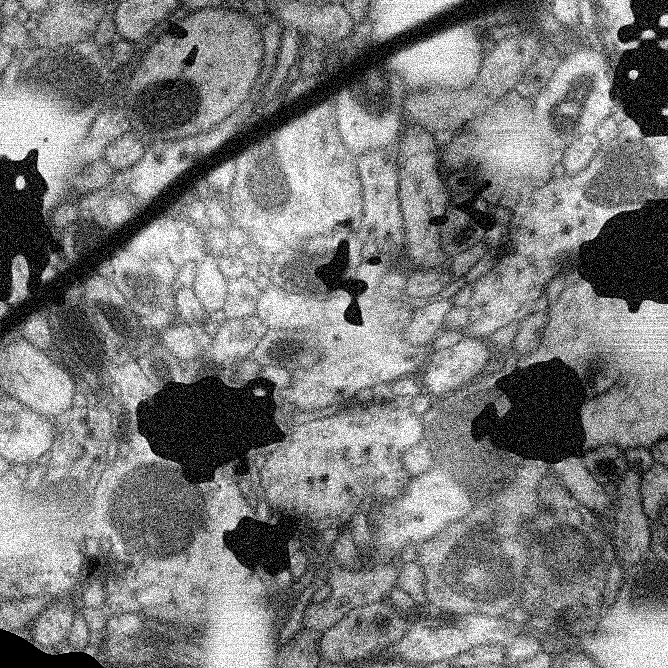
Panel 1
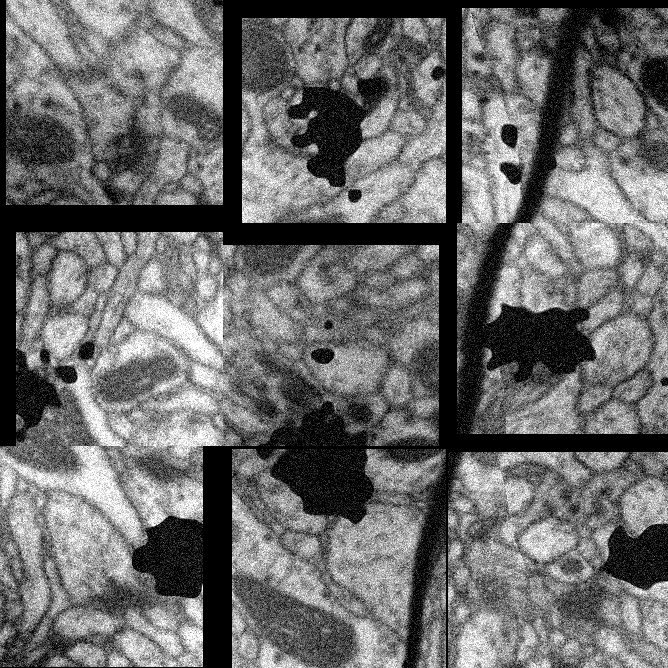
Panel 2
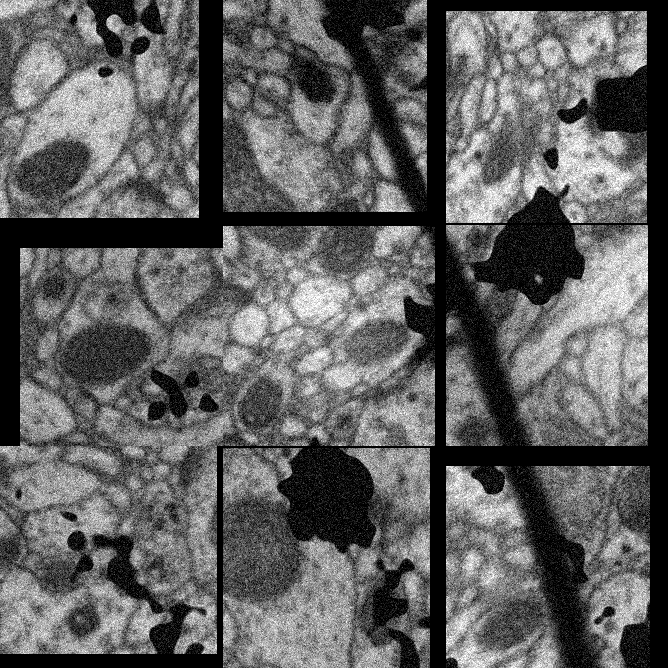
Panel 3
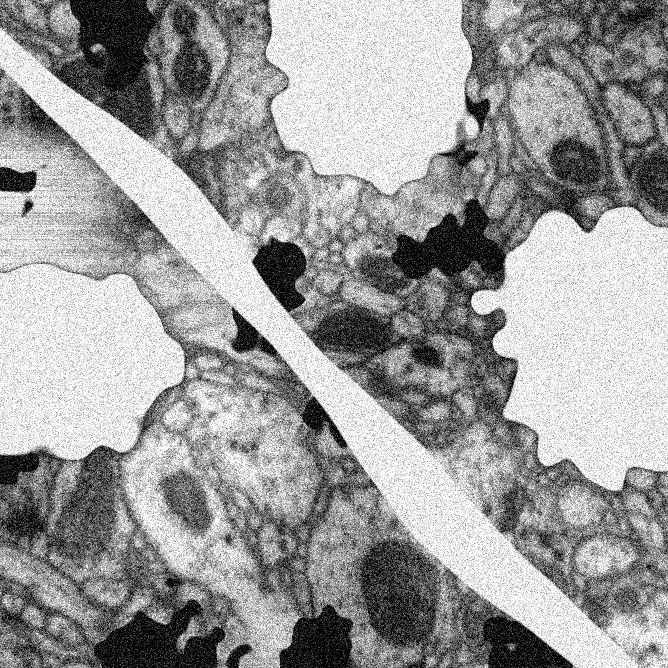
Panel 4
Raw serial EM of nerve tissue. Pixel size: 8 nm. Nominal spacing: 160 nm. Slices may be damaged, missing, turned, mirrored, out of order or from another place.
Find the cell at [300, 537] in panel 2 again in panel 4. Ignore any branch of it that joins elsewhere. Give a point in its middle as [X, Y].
[274, 544]

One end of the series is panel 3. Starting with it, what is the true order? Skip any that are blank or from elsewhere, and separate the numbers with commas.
3, 1, 4, 2

